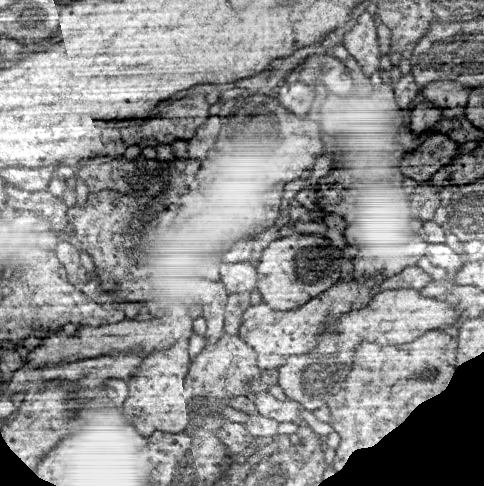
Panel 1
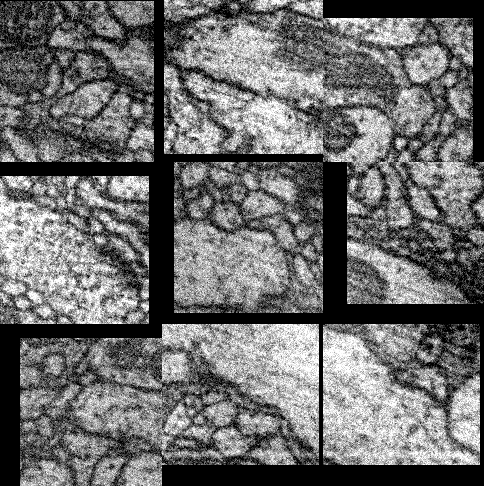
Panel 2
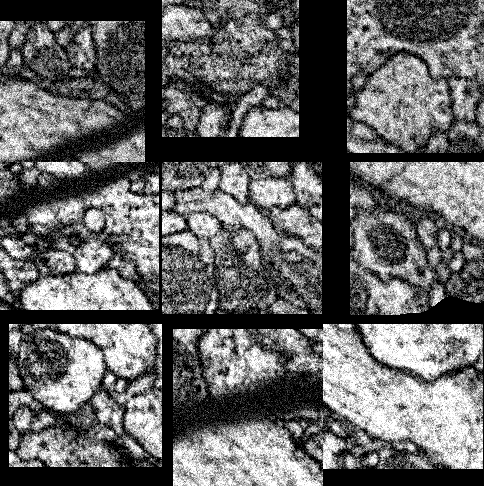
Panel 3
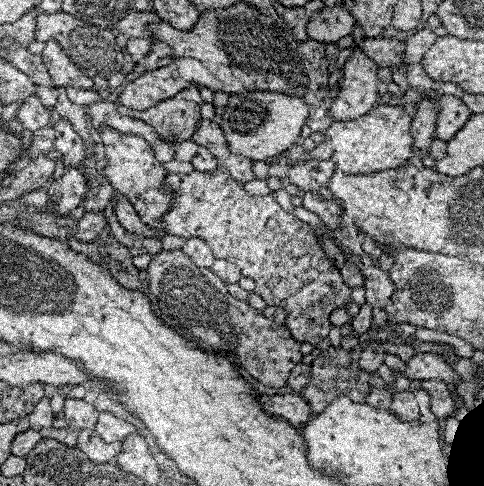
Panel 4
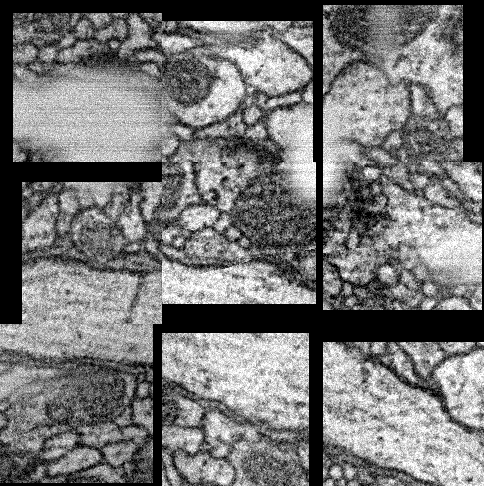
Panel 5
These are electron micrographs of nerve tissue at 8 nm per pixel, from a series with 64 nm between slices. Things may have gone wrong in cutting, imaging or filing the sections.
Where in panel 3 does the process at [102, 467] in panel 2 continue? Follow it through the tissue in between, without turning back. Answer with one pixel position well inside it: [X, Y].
[465, 97]

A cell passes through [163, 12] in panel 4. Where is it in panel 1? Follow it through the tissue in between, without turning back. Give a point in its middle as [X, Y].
[412, 277]

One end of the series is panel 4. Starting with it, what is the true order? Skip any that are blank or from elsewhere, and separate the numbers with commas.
4, 2, 1, 3, 5

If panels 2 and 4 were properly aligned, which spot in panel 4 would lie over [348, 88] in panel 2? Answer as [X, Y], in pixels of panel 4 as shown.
[260, 72]

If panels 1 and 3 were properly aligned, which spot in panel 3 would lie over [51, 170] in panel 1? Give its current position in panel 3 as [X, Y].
[301, 441]

